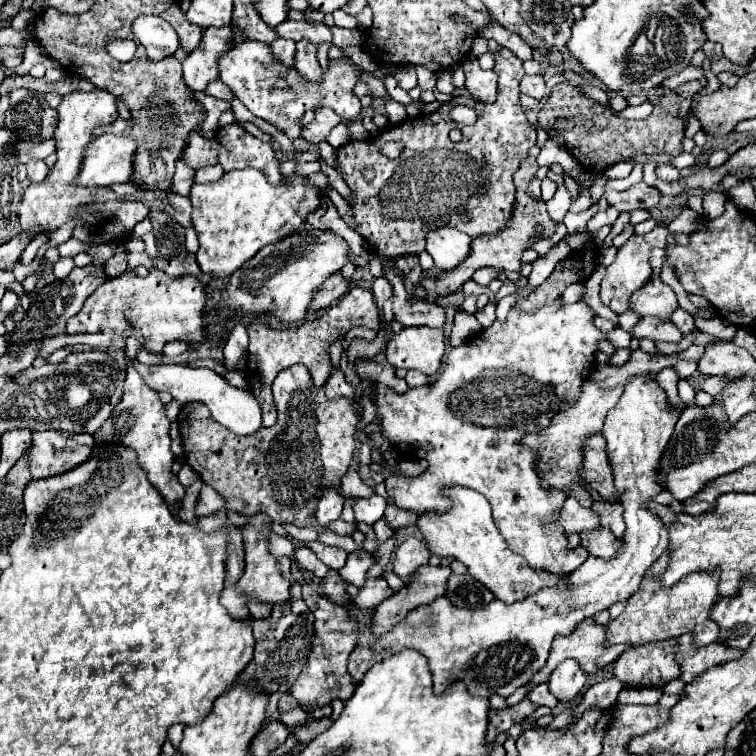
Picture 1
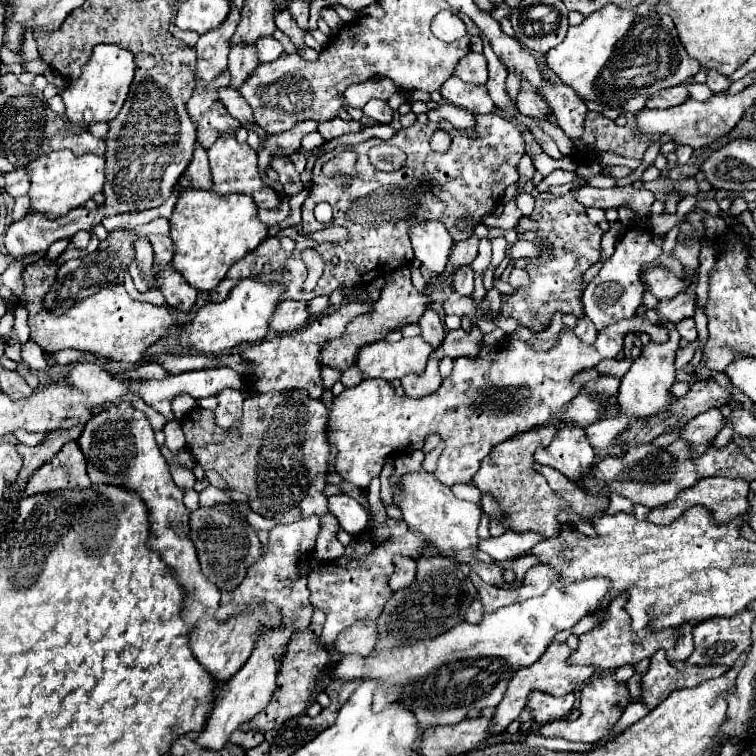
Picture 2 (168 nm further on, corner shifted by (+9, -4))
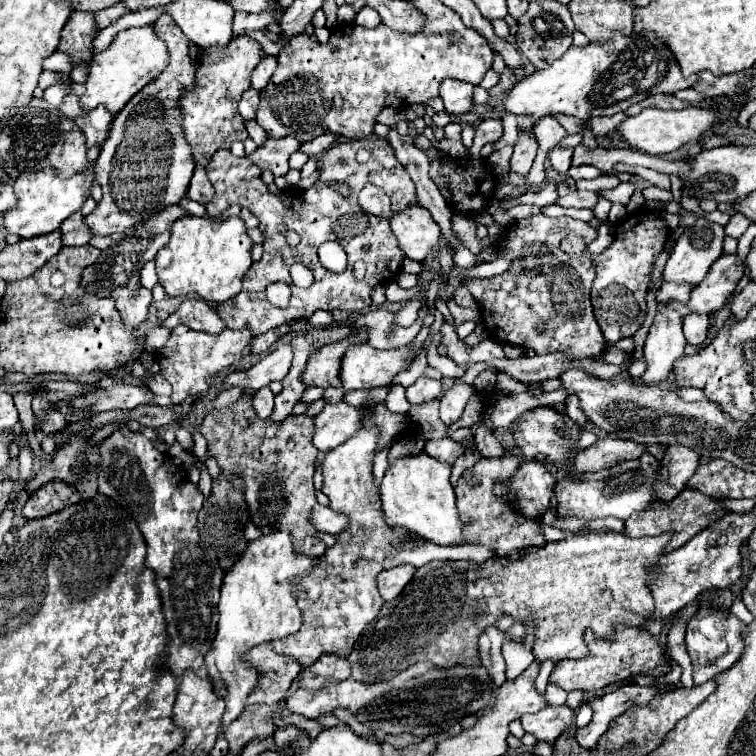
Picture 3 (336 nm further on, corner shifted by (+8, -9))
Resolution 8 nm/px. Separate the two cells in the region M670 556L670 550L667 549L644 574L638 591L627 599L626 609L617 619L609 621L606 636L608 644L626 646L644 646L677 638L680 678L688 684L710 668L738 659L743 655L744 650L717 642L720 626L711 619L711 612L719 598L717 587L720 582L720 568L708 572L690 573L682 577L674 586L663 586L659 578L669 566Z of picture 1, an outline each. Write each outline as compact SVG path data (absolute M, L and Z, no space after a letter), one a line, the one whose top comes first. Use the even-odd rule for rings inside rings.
M667 549L661 557L658 557L644 574L638 591L627 599L626 609L617 619L609 621L606 632L608 644L644 646L677 638L684 633L694 634L694 643L700 647L717 642L720 626L711 619L711 612L719 598L717 587L720 582L720 568L708 572L690 573L674 586L663 586L659 578L669 566L670 556L670 550Z
M684 633L677 637L677 660L681 670L680 678L686 683L706 673L710 668L738 659L744 650L715 642L700 647L694 643L694 634Z

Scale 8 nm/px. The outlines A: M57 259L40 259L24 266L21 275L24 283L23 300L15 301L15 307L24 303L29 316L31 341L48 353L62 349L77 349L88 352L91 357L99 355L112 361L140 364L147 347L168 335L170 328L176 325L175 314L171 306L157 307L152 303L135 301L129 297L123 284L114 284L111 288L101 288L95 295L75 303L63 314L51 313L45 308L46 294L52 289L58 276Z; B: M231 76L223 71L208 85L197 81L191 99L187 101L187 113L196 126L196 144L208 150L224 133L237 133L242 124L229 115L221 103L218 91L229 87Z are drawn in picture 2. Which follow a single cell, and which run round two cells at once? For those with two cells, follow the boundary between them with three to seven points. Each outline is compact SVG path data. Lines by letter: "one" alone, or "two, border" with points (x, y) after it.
A: one
B: one

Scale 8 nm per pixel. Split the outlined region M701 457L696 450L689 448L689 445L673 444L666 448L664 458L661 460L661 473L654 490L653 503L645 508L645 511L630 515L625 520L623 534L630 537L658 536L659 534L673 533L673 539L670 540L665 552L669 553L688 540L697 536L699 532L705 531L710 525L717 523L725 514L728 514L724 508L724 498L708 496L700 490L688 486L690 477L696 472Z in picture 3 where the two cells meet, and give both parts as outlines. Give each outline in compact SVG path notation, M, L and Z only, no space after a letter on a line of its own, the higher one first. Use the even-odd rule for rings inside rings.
M673 444L666 448L661 460L661 473L654 490L653 501L668 502L688 487L701 457L689 445Z
M688 486L683 488L682 492L674 499L668 502L653 501L652 505L645 508L645 511L630 515L630 518L625 520L623 534L630 537L652 537L671 532L673 533L673 539L665 548L665 552L669 553L686 544L688 540L697 536L699 532L705 531L710 525L717 523L725 514L728 514L728 511L724 508L723 497L708 496L708 494Z

